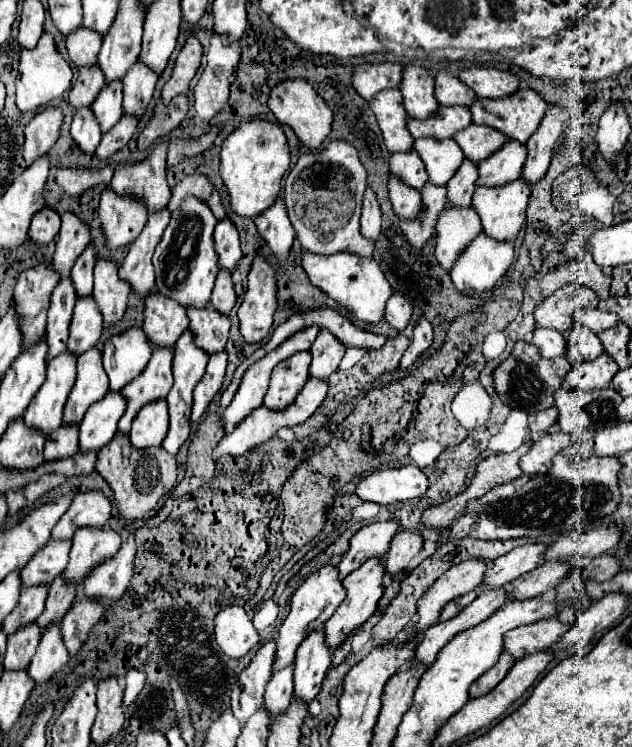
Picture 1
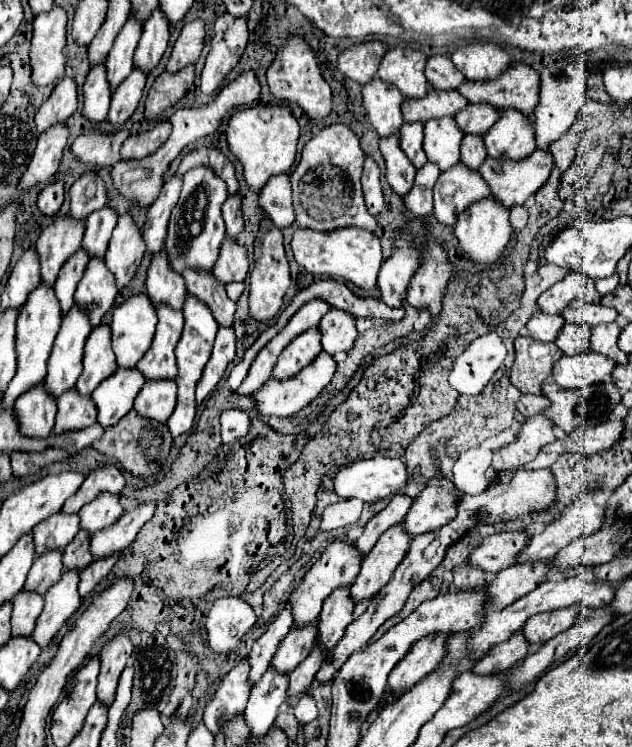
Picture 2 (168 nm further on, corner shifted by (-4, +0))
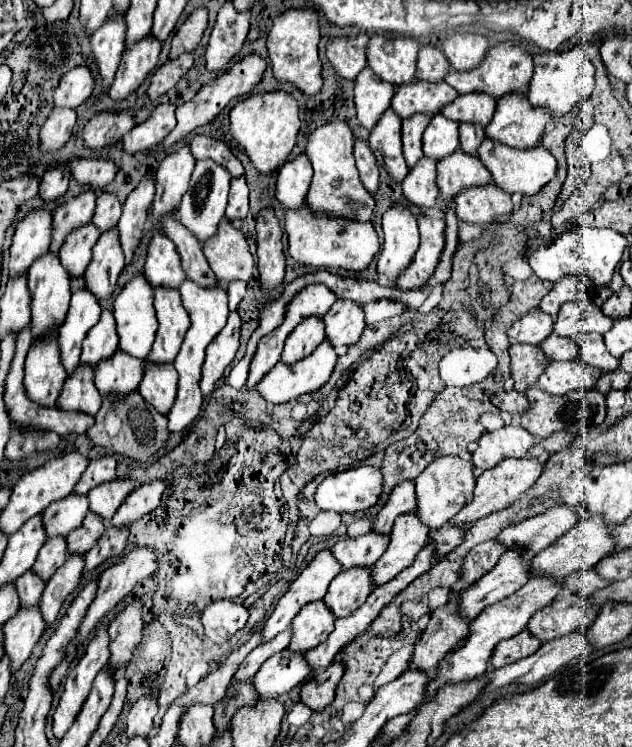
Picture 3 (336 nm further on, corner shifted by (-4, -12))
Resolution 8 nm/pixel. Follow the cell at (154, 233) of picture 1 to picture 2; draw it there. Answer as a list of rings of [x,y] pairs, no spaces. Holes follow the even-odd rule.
[[[172,176],[170,180],[164,182],[158,200],[148,208],[148,216],[146,216],[146,222],[142,228],[142,238],[144,238],[146,250],[152,256],[156,256],[164,248],[166,224],[168,224],[172,208],[178,202],[180,188],[182,188],[182,180],[178,176]]]

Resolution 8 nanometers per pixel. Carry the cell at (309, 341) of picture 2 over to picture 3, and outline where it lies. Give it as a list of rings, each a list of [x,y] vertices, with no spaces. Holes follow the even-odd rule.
[[[316,316],[302,320],[294,332],[286,338],[284,350],[282,350],[282,362],[286,364],[296,364],[298,360],[306,358],[308,354],[314,352],[314,348],[324,340],[324,322]]]

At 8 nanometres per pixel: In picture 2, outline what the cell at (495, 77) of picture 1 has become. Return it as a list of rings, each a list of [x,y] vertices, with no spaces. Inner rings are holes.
[[[492,42],[472,44],[452,52],[454,66],[472,82],[490,82],[510,68],[510,56]]]

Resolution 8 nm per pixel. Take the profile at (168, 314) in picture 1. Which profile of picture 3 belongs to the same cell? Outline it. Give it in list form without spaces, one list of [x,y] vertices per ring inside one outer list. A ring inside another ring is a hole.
[[[156,232],[150,240],[144,274],[154,288],[156,286],[176,288],[176,286],[180,286],[182,278],[186,276],[182,272],[176,244],[168,236],[164,236],[162,232]]]

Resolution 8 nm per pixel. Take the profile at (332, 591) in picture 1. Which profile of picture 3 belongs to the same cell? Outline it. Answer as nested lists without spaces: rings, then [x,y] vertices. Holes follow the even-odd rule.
[[[370,530],[364,536],[346,538],[344,542],[336,542],[332,546],[332,552],[342,564],[342,568],[370,566],[384,554],[388,544],[390,544],[390,536],[378,536],[378,532]]]

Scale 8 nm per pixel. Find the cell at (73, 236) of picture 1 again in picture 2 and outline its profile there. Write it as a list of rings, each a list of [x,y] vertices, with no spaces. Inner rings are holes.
[[[84,174],[70,188],[70,216],[84,220],[94,210],[102,210],[106,204],[106,190],[102,178],[96,174]]]

